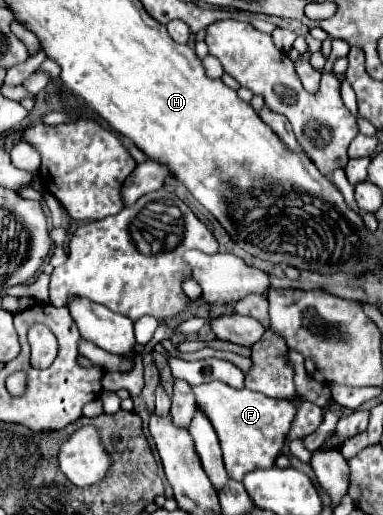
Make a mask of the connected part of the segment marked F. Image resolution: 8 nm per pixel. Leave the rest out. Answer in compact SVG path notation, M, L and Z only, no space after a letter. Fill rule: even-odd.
M210 381L192 387L192 393L196 397L196 409L202 409L202 413L210 417L210 423L218 433L226 471L232 479L242 481L242 477L250 471L274 465L296 413L290 401L268 399L262 393L248 389L234 389L222 381Z

